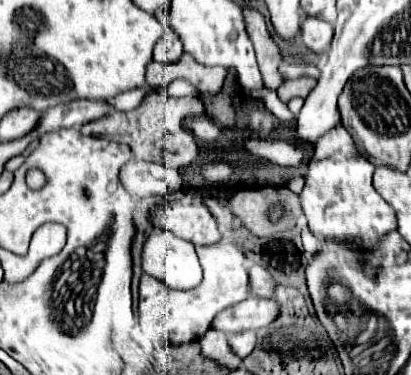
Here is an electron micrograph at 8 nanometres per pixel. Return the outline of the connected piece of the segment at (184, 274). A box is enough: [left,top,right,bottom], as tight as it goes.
[142,232,202,290]

